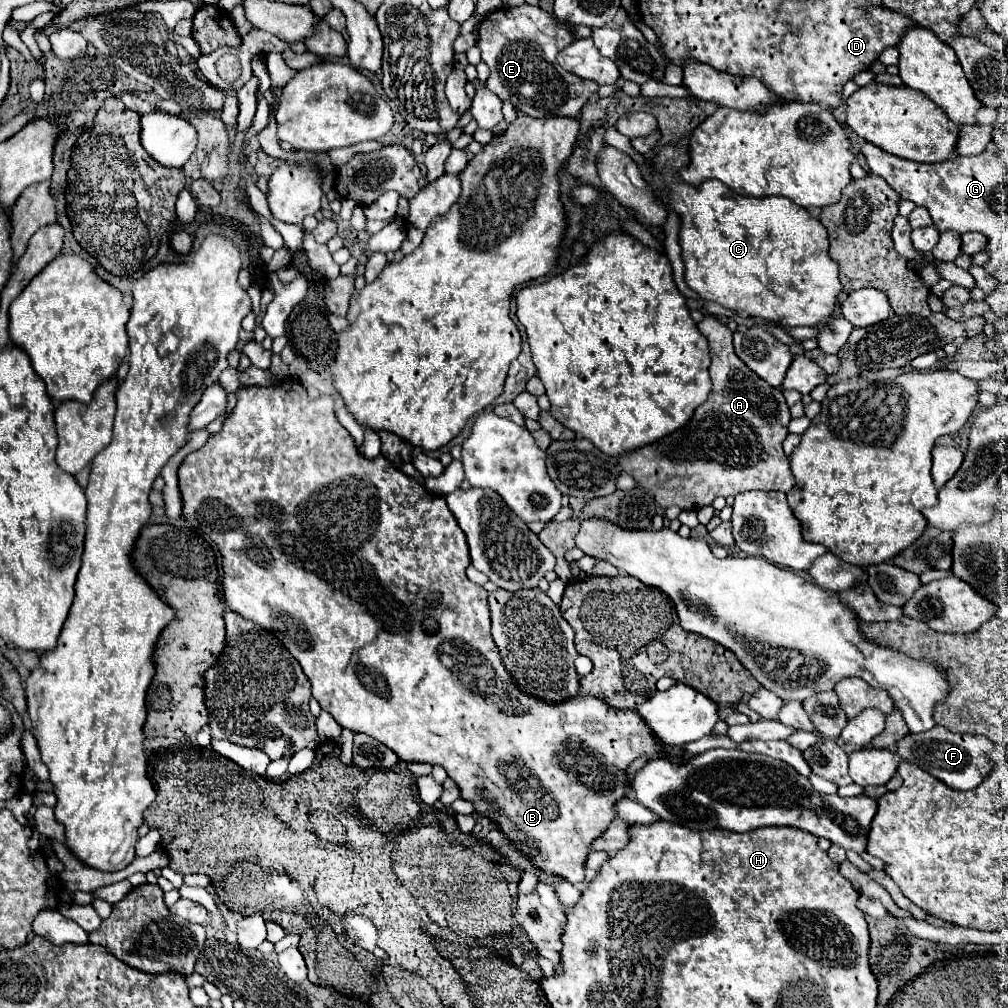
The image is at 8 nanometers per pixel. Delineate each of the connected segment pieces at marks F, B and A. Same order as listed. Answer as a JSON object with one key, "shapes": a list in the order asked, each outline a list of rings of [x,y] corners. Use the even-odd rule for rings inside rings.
{"shapes":[[[[933,727],[927,733],[919,735],[907,735],[897,743],[897,753],[909,761],[927,771],[929,775],[943,781],[947,787],[955,791],[967,791],[979,787],[983,779],[989,775],[989,771],[1005,761],[1005,747],[989,741],[981,735],[963,735],[963,733],[951,733],[945,727]]],[[[285,377],[285,379],[283,379],[279,385],[275,385],[275,387],[269,385],[269,387],[245,387],[245,389],[239,389],[239,391],[237,391],[237,405],[235,405],[231,417],[223,423],[223,429],[221,429],[217,435],[211,435],[211,437],[207,439],[207,443],[205,443],[201,449],[189,453],[189,455],[183,459],[183,463],[181,463],[181,467],[179,467],[179,491],[181,491],[181,503],[183,503],[181,517],[183,517],[185,521],[197,521],[197,523],[203,527],[203,533],[213,539],[213,543],[217,545],[217,549],[219,549],[219,553],[221,553],[221,557],[223,557],[223,577],[221,577],[221,591],[223,591],[221,599],[223,599],[223,605],[225,605],[227,609],[235,611],[237,615],[241,615],[243,619],[249,619],[249,621],[257,623],[259,627],[267,629],[267,631],[281,631],[281,641],[285,643],[287,651],[289,651],[289,653],[299,661],[299,665],[303,667],[303,673],[305,673],[305,675],[309,677],[309,681],[311,681],[313,697],[319,701],[319,705],[323,707],[323,711],[327,711],[329,715],[333,715],[335,721],[339,721],[341,727],[351,729],[353,733],[367,733],[367,735],[375,737],[377,741],[381,741],[383,745],[387,745],[391,751],[395,751],[395,753],[399,755],[399,759],[403,759],[403,761],[411,761],[411,763],[417,763],[417,761],[419,761],[419,763],[429,763],[429,765],[443,765],[445,771],[447,771],[447,775],[459,785],[461,797],[467,799],[467,801],[473,801],[475,811],[477,811],[479,815],[485,815],[485,817],[493,819],[493,821],[501,827],[501,831],[507,835],[507,839],[509,839],[515,847],[519,847],[523,853],[527,853],[527,855],[531,857],[531,861],[533,861],[543,873],[547,873],[547,875],[549,875],[549,873],[557,873],[559,877],[567,879],[567,881],[573,883],[573,885],[581,885],[581,883],[583,883],[583,879],[585,879],[585,859],[587,859],[589,845],[609,827],[609,823],[611,823],[613,817],[615,817],[615,811],[613,811],[615,801],[621,799],[621,797],[625,797],[627,791],[629,791],[629,785],[625,783],[625,771],[627,771],[627,767],[629,767],[639,755],[649,755],[651,759],[663,757],[663,747],[655,741],[655,737],[651,735],[651,731],[647,731],[647,725],[643,723],[643,719],[641,719],[635,711],[619,711],[619,709],[613,709],[613,707],[609,707],[607,703],[599,701],[597,697],[581,697],[581,695],[579,695],[579,697],[573,697],[573,699],[569,699],[569,701],[565,701],[565,703],[551,705],[551,703],[533,699],[533,697],[529,697],[527,693],[523,693],[521,689],[515,687],[515,683],[513,683],[511,677],[507,675],[505,667],[501,665],[501,657],[499,657],[497,647],[495,647],[495,643],[493,643],[493,639],[491,639],[491,619],[489,619],[487,591],[485,591],[483,587],[471,583],[471,581],[467,579],[467,575],[465,575],[465,569],[469,567],[469,547],[467,547],[465,535],[463,535],[461,527],[457,525],[453,513],[449,511],[449,507],[447,507],[443,495],[437,495],[437,493],[427,491],[427,489],[425,489],[421,483],[417,483],[413,477],[407,477],[407,475],[401,473],[397,467],[393,467],[383,455],[379,455],[375,461],[369,461],[367,457],[359,455],[353,437],[349,435],[349,431],[347,431],[347,429],[337,421],[337,417],[335,417],[335,411],[333,411],[333,397],[321,395],[321,397],[317,397],[317,399],[309,399],[305,387],[303,387],[303,385],[299,383],[299,379],[295,379],[295,377]],[[425,617],[437,619],[437,623],[439,623],[439,633],[427,633],[427,631],[423,631],[421,621],[423,621]]],[[[705,315],[699,323],[699,331],[709,343],[709,355],[711,355],[711,393],[703,405],[699,405],[693,413],[693,417],[677,431],[665,435],[663,439],[643,445],[639,449],[627,451],[617,457],[619,467],[633,475],[635,481],[645,487],[655,501],[667,509],[671,505],[677,505],[681,509],[697,509],[711,505],[715,497],[735,497],[743,491],[781,491],[787,493],[793,485],[793,473],[789,469],[789,459],[783,453],[783,439],[787,437],[787,425],[791,421],[789,407],[785,403],[785,397],[781,389],[767,387],[763,379],[759,379],[733,351],[733,333],[729,327],[725,327],[721,321],[717,321],[711,315]]]]}

